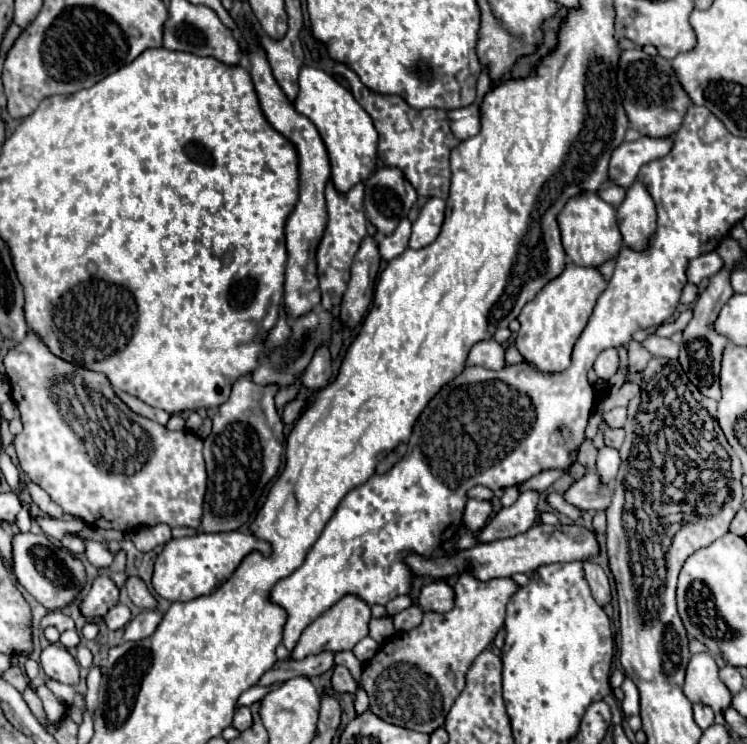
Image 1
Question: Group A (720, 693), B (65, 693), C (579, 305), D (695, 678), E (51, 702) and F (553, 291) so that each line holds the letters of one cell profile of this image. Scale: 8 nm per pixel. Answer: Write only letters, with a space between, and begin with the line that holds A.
A D
B
C F
E

